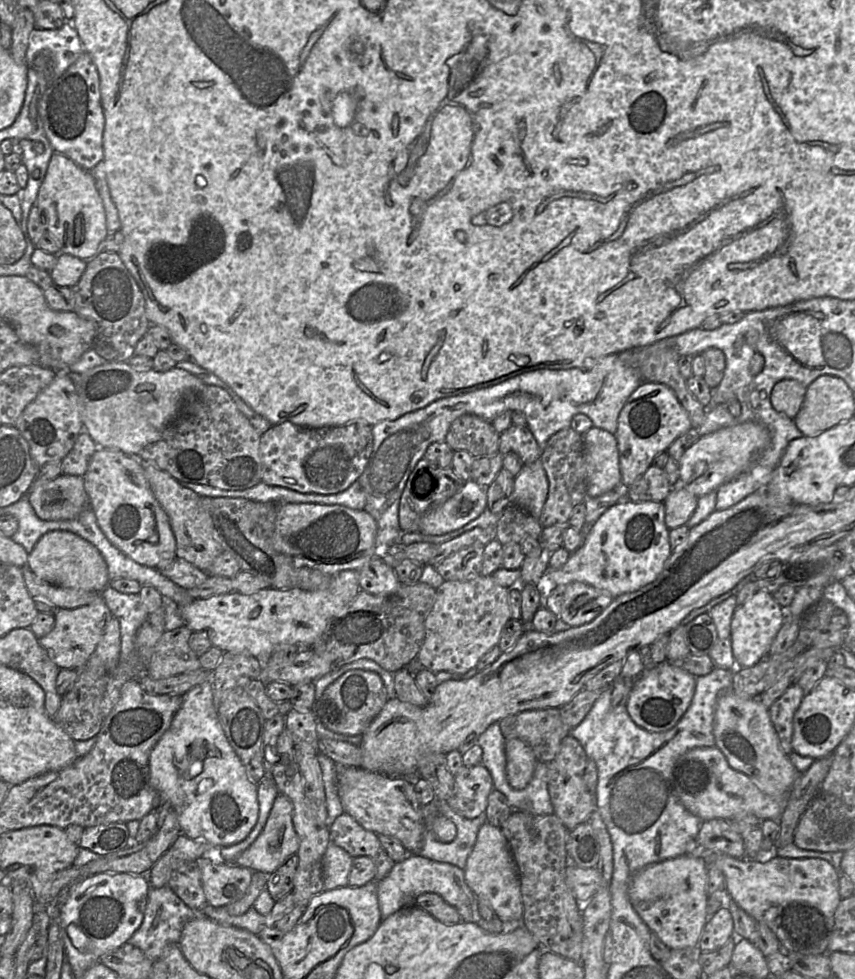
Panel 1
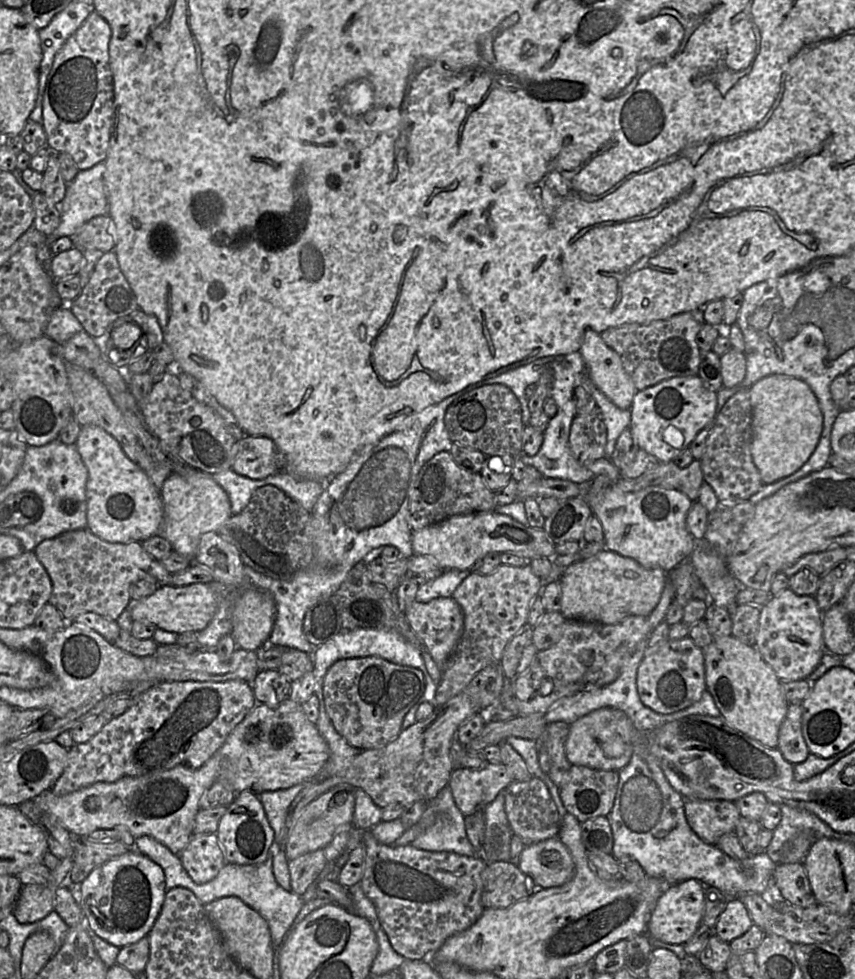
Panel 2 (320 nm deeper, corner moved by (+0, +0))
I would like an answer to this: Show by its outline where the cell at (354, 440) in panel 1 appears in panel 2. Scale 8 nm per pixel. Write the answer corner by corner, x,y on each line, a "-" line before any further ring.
246,435
234,445
232,470
251,479
264,479
278,471
275,443
266,436

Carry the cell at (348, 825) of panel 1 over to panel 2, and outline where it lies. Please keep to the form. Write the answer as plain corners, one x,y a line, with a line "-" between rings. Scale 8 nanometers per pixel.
371,829
363,836
365,869
359,882
377,910
380,927
393,949
405,959
423,959
436,952
451,936
473,925
484,911
481,874
487,861
479,855
431,852
411,845
378,842

